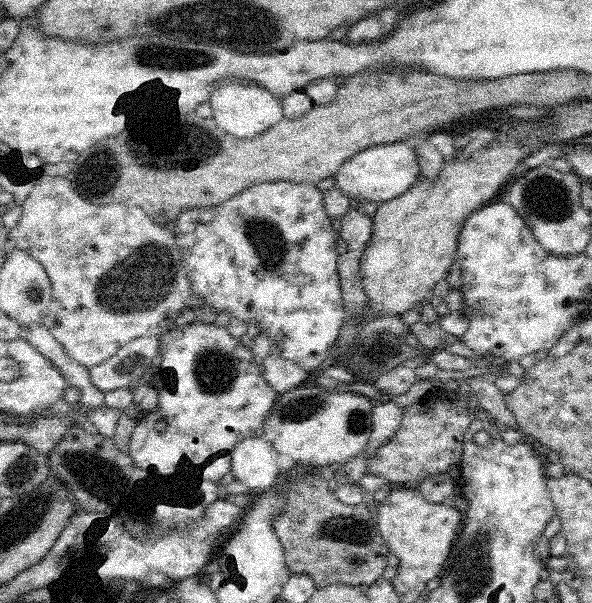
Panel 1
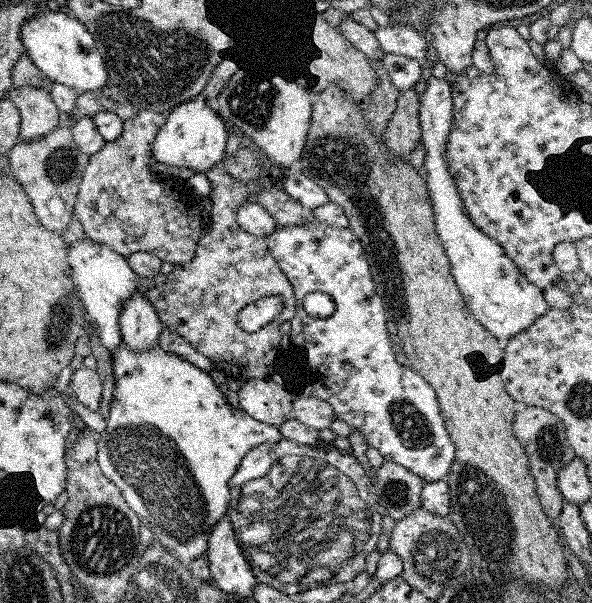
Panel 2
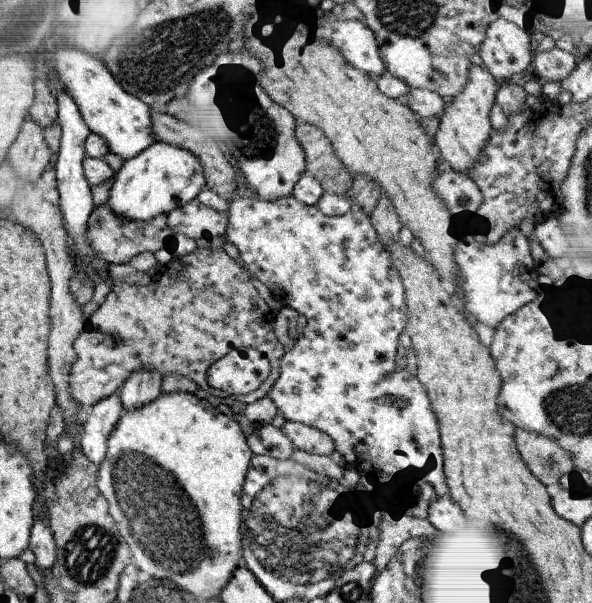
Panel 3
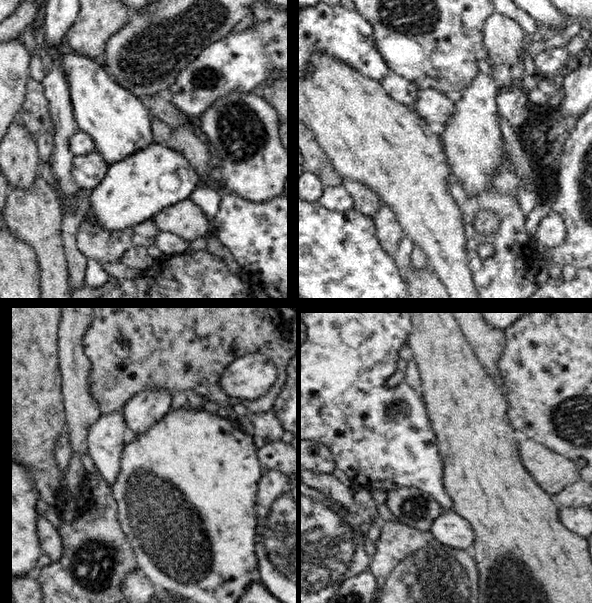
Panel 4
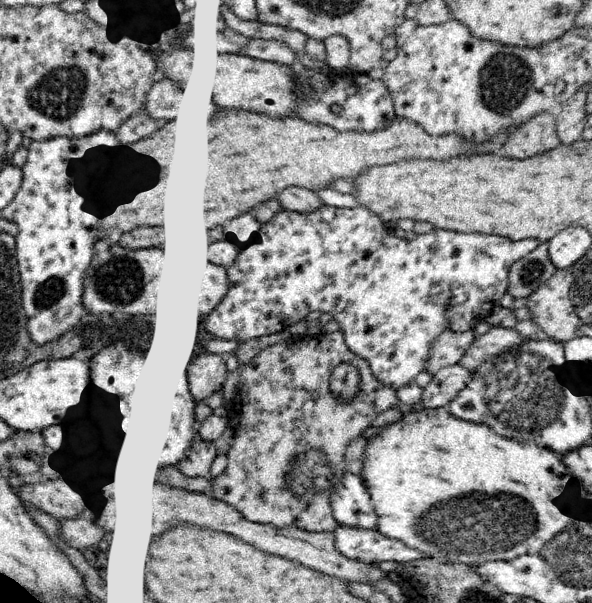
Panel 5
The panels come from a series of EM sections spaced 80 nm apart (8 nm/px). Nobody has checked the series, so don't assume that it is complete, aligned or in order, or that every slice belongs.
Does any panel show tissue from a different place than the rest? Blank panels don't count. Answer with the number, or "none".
1

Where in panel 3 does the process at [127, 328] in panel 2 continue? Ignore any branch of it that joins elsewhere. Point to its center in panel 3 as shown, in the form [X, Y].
[142, 388]

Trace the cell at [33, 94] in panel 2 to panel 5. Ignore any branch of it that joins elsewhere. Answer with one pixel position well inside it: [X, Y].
[63, 500]

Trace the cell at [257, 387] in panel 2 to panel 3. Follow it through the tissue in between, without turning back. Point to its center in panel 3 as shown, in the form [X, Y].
[267, 441]

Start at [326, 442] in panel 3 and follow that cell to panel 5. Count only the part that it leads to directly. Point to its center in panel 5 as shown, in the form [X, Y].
[449, 349]

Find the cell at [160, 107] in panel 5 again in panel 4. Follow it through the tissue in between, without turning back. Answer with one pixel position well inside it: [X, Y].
[433, 107]

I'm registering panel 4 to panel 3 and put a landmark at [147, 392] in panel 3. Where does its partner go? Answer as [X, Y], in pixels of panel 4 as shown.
[159, 398]

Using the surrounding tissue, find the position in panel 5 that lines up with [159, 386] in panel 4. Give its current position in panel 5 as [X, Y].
[323, 470]

